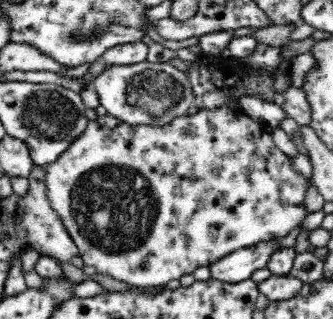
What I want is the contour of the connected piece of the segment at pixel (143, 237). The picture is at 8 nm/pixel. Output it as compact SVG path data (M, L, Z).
M218 107L213 109L202 109L194 115L183 115L177 118L174 118L170 123L163 125L162 127L156 127L151 125L132 125L124 123L121 119L112 117L110 115L98 116L96 120L89 121L87 128L76 138L72 140L72 143L68 146L66 151L63 151L56 159L55 163L49 164L45 167L46 171L46 181L45 186L47 187L47 196L52 206L52 209L58 214L58 217L62 220L64 227L68 230L70 237L73 239L73 242L76 244L76 247L79 249L79 255L84 260L86 265L92 265L96 269L97 273L102 275L108 275L112 279L118 279L118 281L124 281L124 283L130 283L133 287L158 287L165 286L168 281L172 279L180 279L183 275L188 275L194 273L194 270L197 267L202 267L202 265L208 266L223 257L226 257L228 254L231 254L233 251L241 250L244 248L249 248L255 246L257 243L272 241L272 239L280 239L281 237L286 237L292 229L296 229L300 223L306 219L306 204L304 204L304 197L306 197L306 189L312 184L310 181L306 181L300 173L296 173L292 167L292 158L284 154L272 140L272 134L270 128L266 125L260 124L254 121L249 115L242 113L237 107Z

